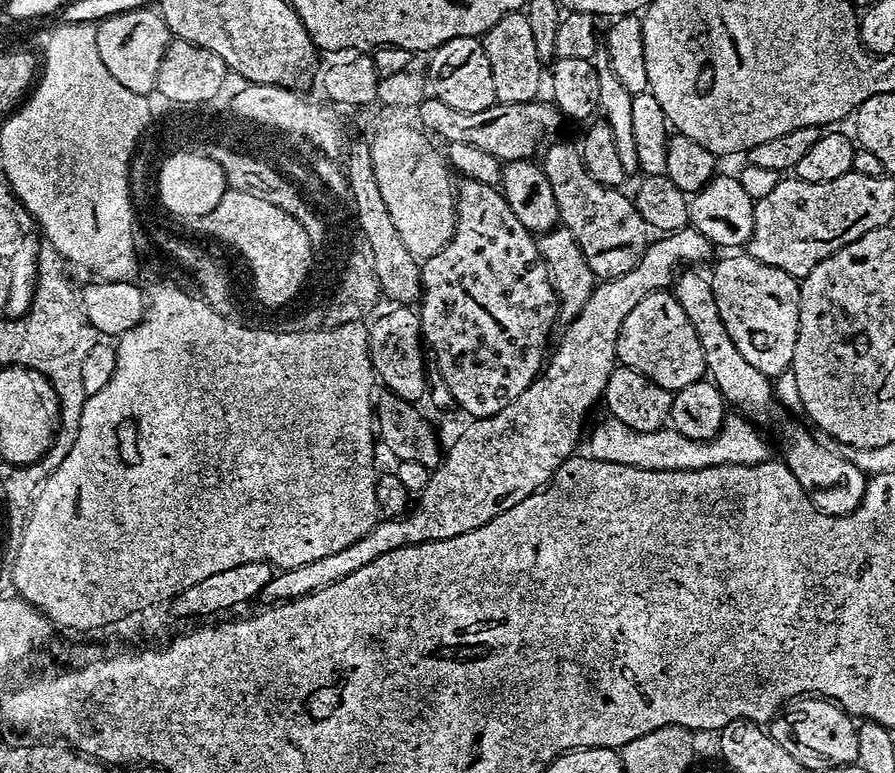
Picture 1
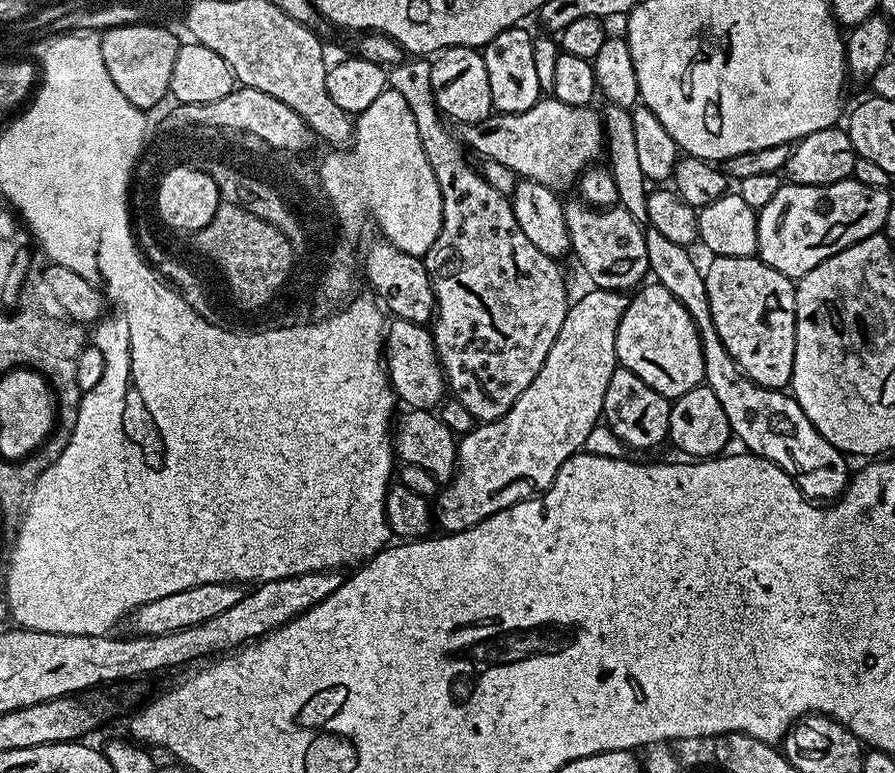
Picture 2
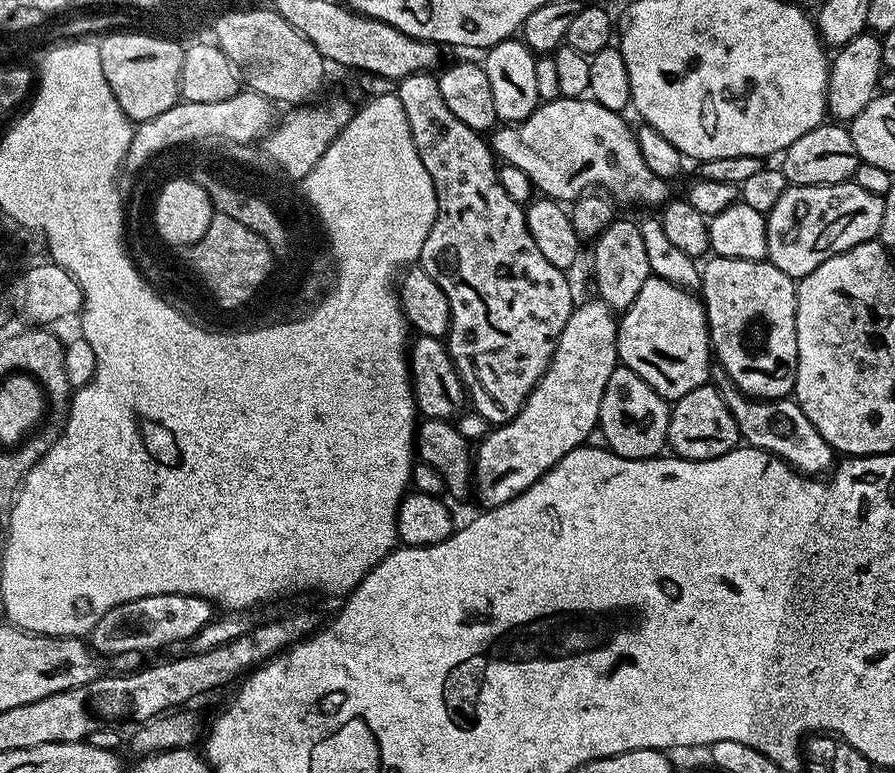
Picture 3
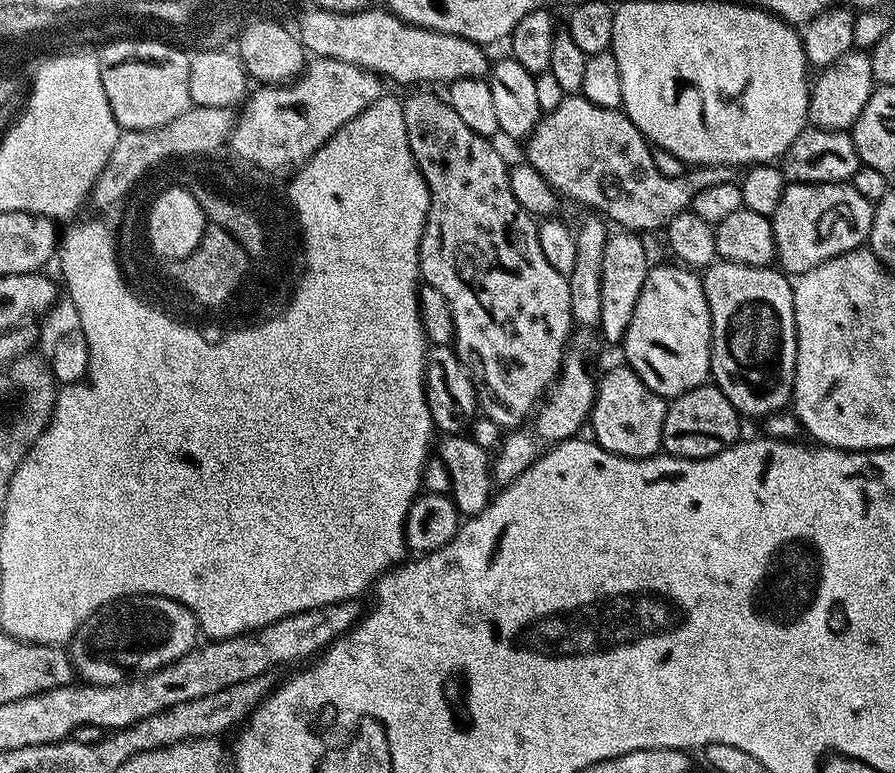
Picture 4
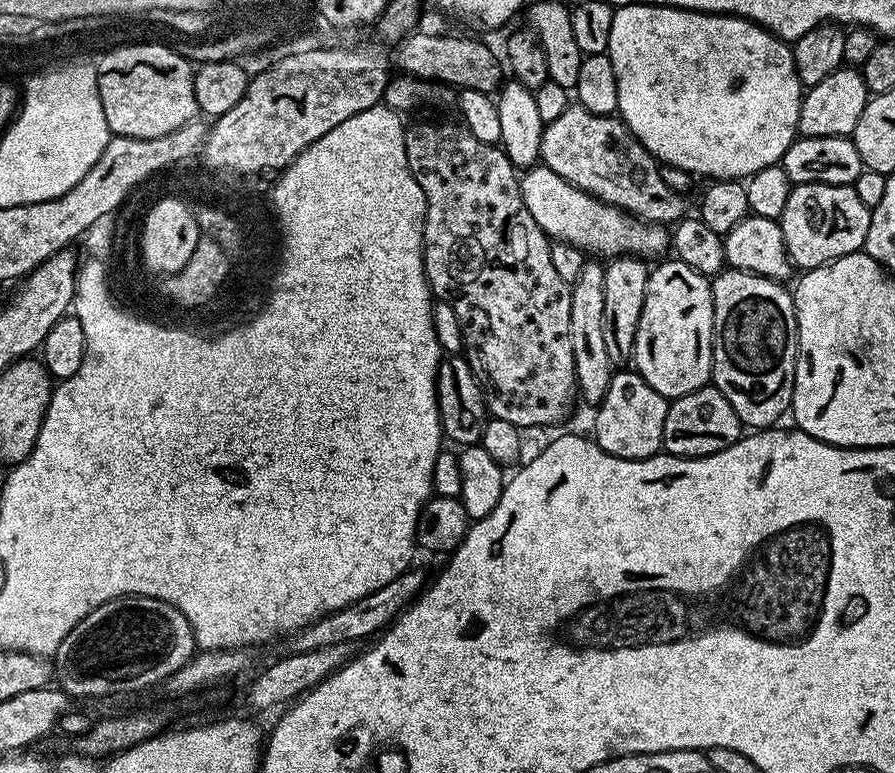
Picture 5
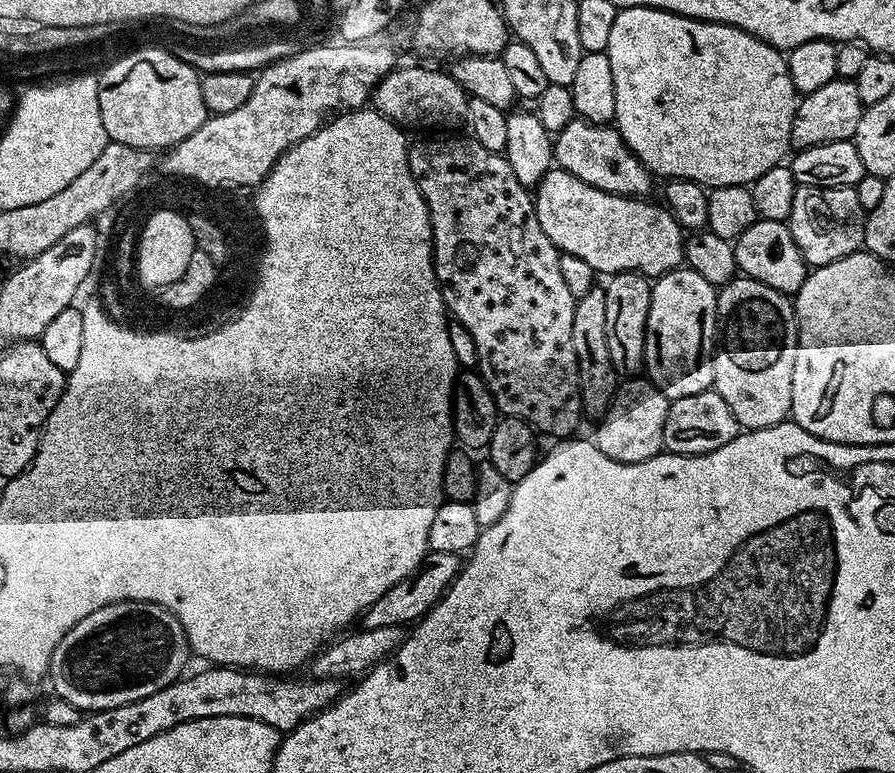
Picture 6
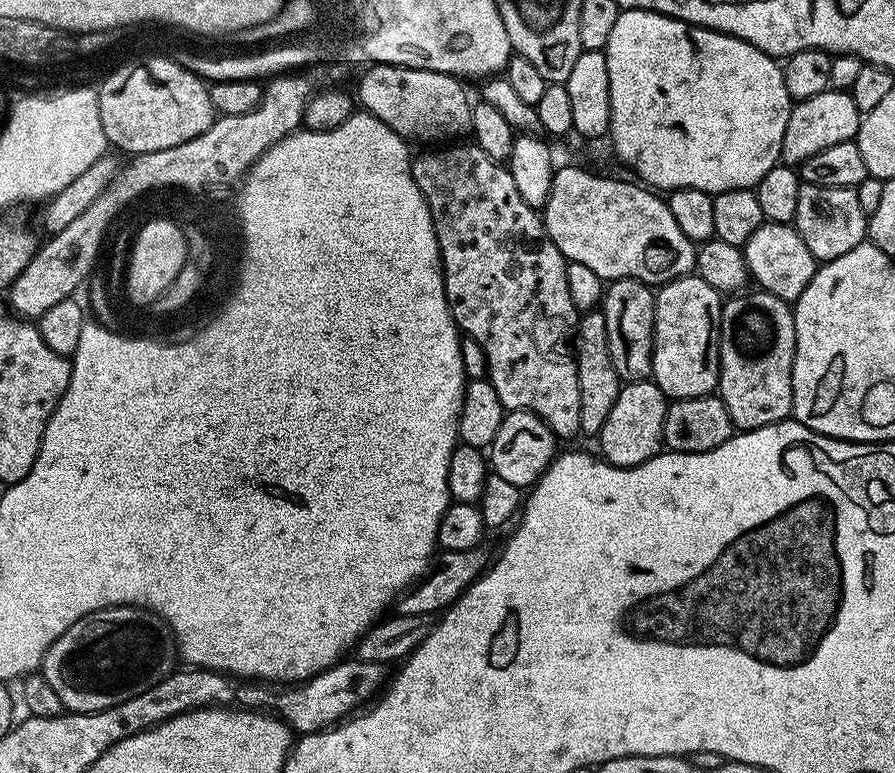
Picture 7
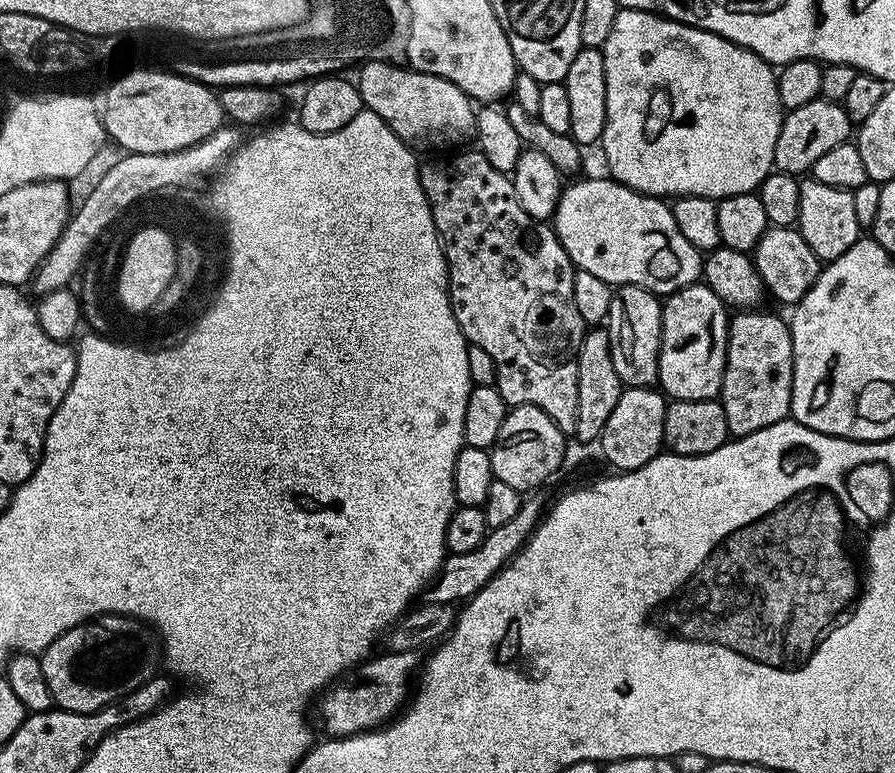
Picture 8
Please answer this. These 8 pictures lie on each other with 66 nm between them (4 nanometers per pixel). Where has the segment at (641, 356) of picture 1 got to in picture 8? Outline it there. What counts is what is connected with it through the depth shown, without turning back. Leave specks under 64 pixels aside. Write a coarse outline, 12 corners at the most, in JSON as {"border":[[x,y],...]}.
{"border":[[703,282],[662,307],[659,387],[717,399],[729,309]]}

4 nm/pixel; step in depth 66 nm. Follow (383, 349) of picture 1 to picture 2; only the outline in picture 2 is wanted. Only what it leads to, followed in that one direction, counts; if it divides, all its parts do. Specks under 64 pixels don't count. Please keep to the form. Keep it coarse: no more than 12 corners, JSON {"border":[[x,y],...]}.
{"border":[[393,319],[386,367],[401,405],[439,409],[446,377],[425,325]]}

